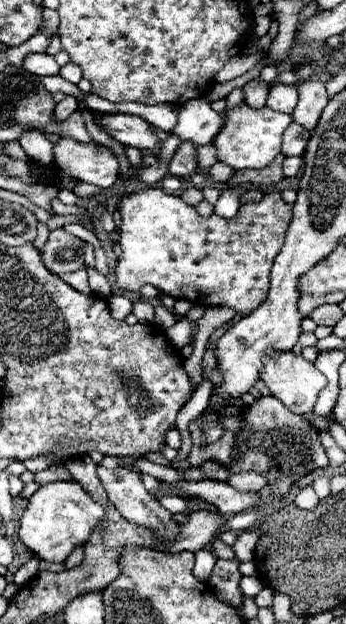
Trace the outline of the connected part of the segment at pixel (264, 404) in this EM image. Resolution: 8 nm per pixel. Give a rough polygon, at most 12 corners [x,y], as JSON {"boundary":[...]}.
{"boundary":[[272,395],[222,417],[222,441],[188,461],[262,473],[276,497],[328,457],[304,415]]}

